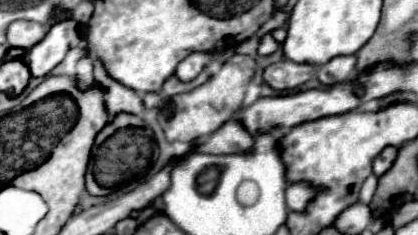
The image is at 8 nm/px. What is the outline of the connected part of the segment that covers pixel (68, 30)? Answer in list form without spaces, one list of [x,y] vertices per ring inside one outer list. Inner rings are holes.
[[[75,19],[57,21],[49,33],[27,55],[27,67],[31,77],[45,77],[55,65],[59,65],[67,51],[81,47],[81,25]]]

